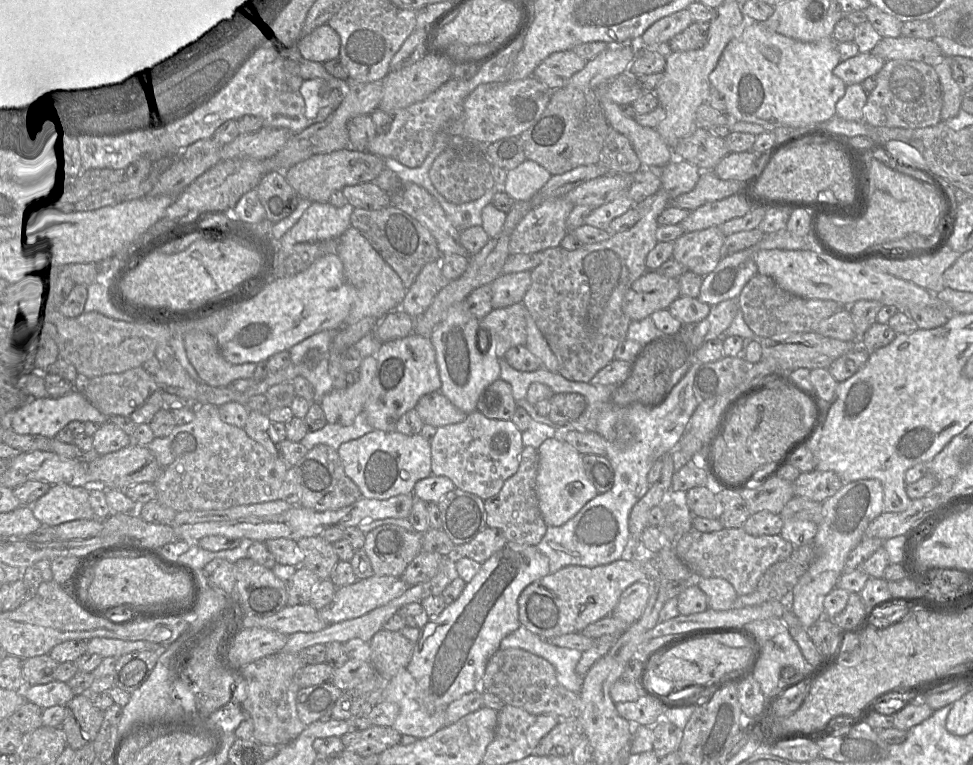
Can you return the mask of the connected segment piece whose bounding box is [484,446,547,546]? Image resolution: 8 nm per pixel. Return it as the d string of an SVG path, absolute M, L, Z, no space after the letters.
M524 446L517 472L508 478L501 490L484 500L486 524L501 529L506 542L537 546L546 533L547 525L543 520L536 492L536 477L539 467L539 455L536 448Z

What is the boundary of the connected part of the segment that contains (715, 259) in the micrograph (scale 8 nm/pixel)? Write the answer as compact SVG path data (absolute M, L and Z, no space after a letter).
M719 226L684 233L673 242L673 258L684 265L687 271L691 271L704 277L716 268L723 257L724 240L725 236L721 232Z

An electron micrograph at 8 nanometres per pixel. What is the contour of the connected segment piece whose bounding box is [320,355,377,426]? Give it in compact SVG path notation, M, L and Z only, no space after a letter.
M368 356L362 360L359 367L360 378L354 384L344 388L332 390L321 400L327 423L350 426L363 411L372 390L373 378L376 370L376 357Z

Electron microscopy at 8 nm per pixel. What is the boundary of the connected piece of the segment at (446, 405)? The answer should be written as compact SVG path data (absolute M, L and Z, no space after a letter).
M440 391L423 395L415 409L424 424L434 427L463 421L466 413L454 406Z

